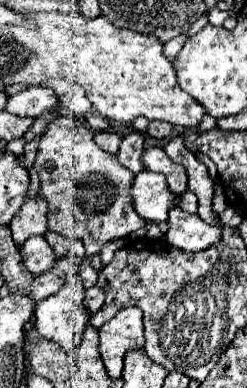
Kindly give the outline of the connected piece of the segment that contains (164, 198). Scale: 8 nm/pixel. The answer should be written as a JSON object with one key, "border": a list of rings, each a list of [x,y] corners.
{"border":[[[143,171],[135,175],[131,195],[135,211],[149,223],[167,221],[169,211],[177,205],[177,195],[169,191],[165,177],[153,171]]]}

